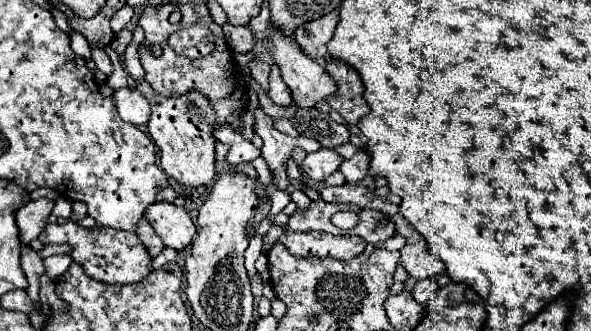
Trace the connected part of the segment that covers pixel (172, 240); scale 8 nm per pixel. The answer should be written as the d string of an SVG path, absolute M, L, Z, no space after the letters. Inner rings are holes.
M152 203L152 207L146 209L144 217L154 227L164 247L182 251L192 243L196 235L196 227L188 211L184 207L176 207L174 203Z

